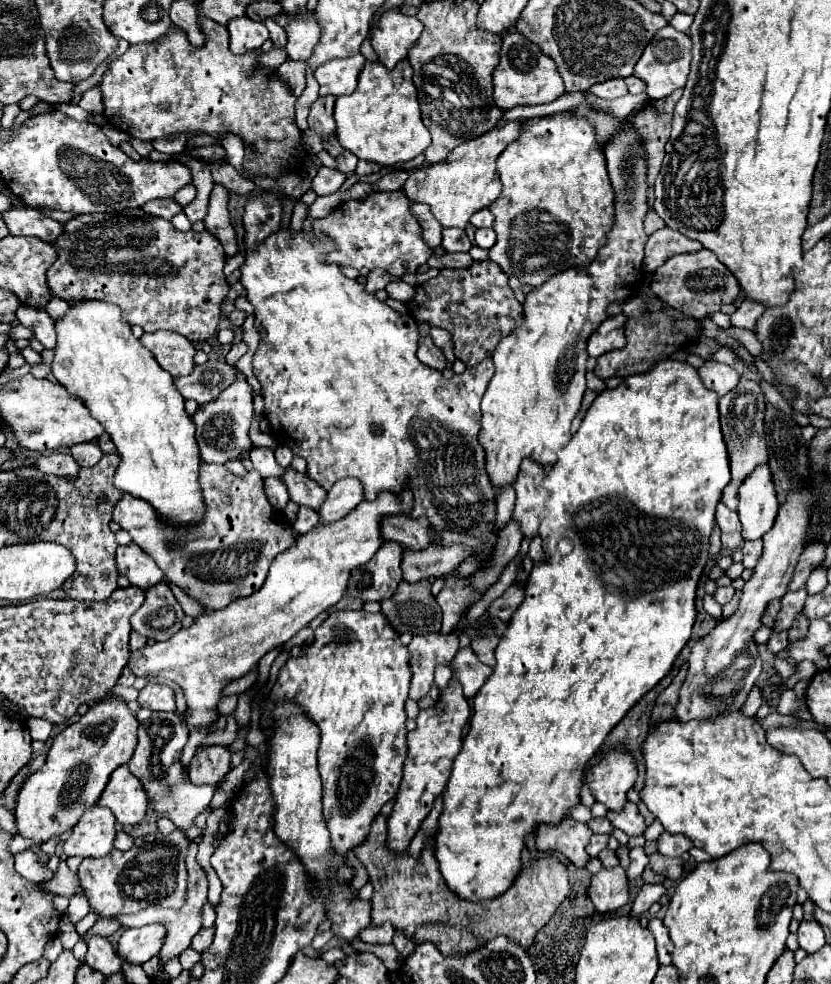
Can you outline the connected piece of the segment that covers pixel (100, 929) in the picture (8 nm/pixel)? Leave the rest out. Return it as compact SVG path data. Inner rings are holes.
M98 920L94 926L92 926L92 930L88 932L88 934L84 934L84 938L88 938L88 936L92 936L92 934L98 934L98 936L110 936L110 934L114 934L114 932L118 932L122 928L122 924L118 922L118 920Z

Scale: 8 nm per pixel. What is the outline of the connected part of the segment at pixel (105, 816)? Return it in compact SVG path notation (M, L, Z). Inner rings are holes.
M92 806L84 812L80 822L72 828L64 842L64 852L68 856L80 858L100 858L112 852L112 842L116 838L116 820L108 808Z

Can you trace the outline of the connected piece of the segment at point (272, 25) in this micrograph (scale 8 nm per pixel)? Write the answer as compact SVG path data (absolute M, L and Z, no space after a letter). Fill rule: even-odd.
M276 18L264 20L264 24L266 24L266 28L270 30L270 40L272 40L274 48L284 48L284 46L286 46L286 32L284 32L282 26L278 26Z

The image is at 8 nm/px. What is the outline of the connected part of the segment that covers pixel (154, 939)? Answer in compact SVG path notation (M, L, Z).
M150 924L146 928L124 930L118 944L118 952L132 964L144 964L160 952L164 934L166 930L162 924Z

